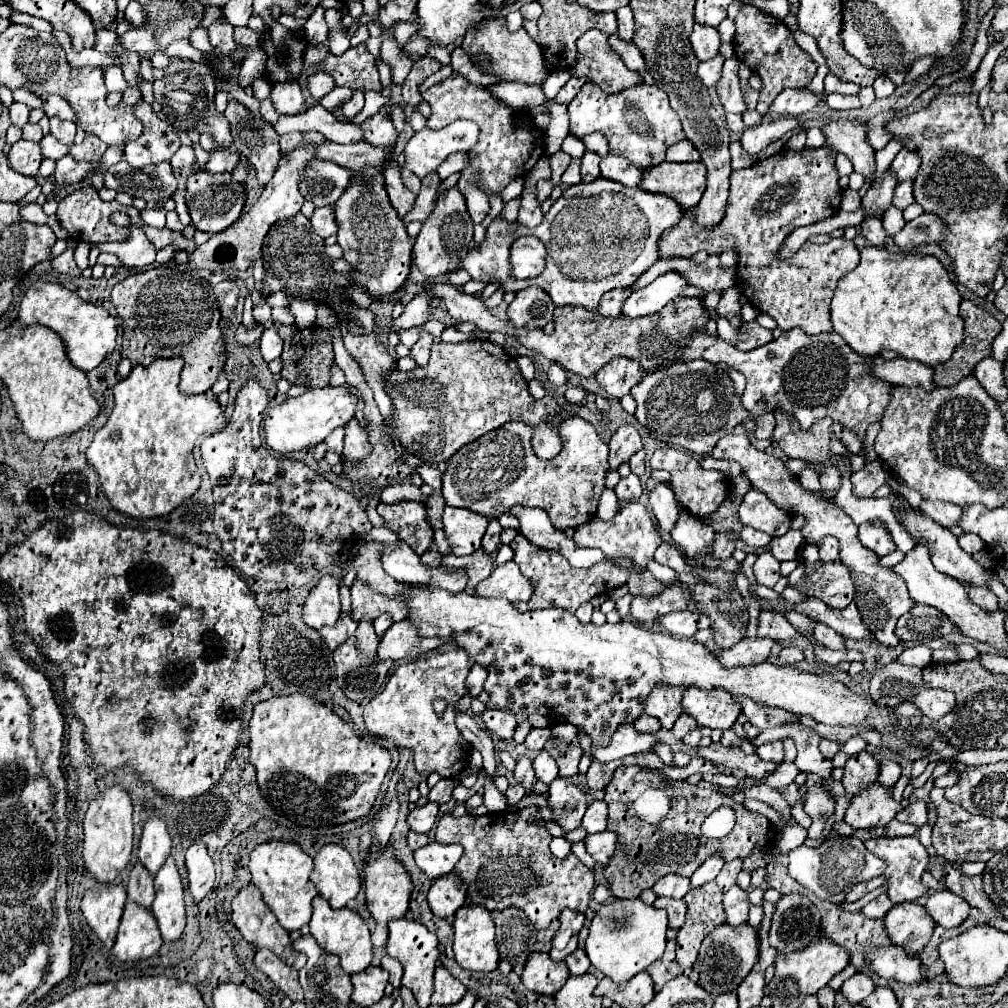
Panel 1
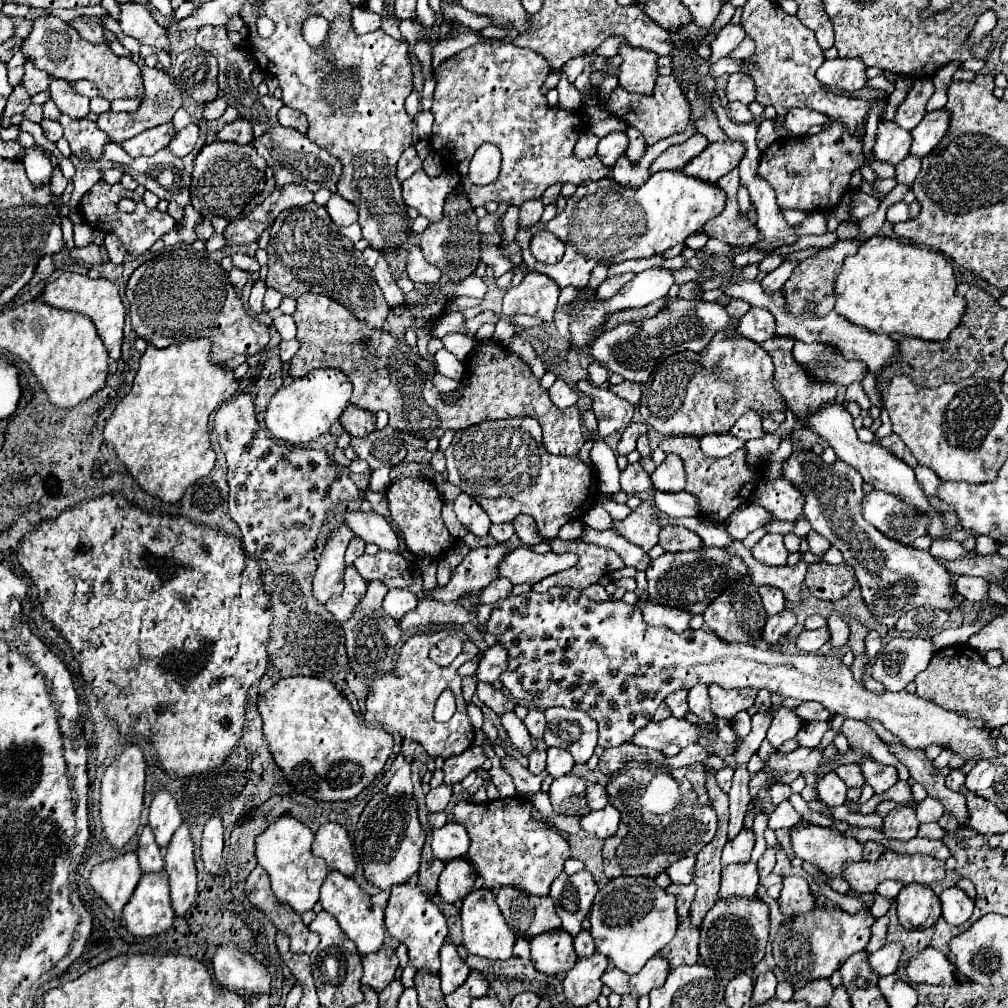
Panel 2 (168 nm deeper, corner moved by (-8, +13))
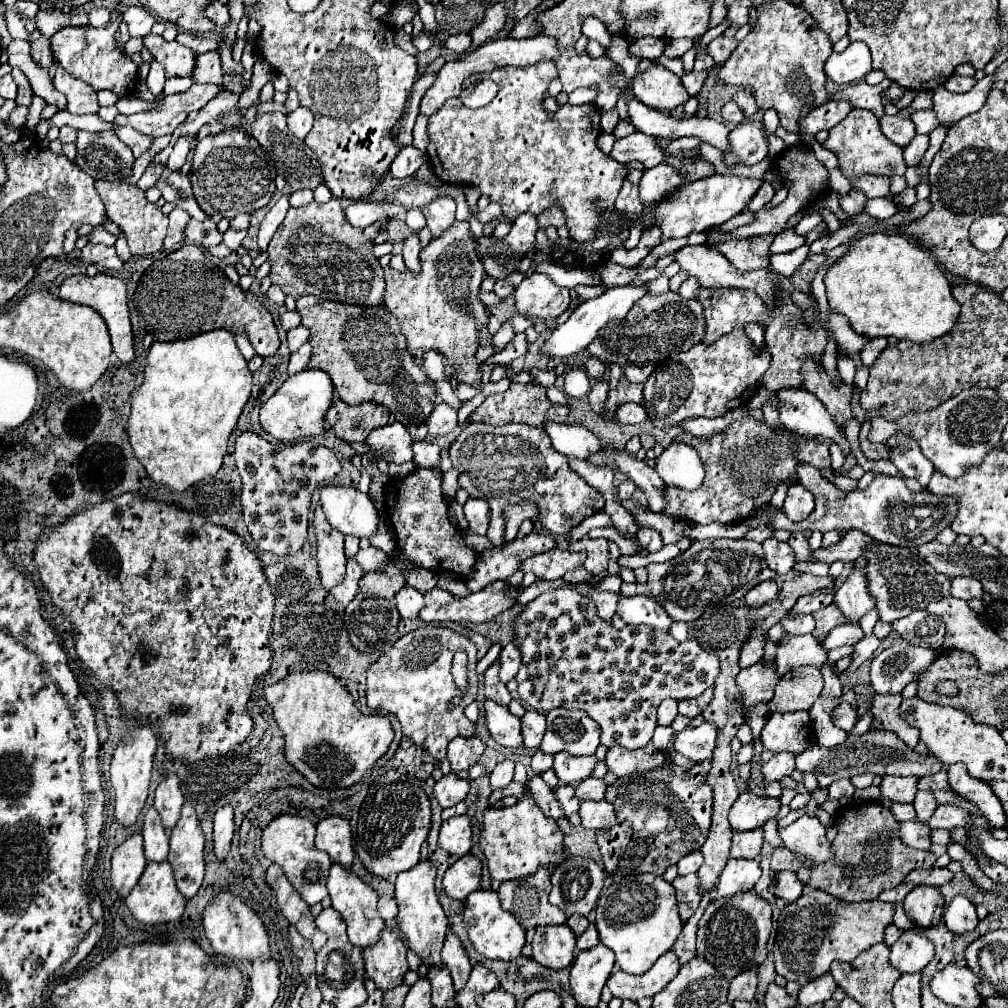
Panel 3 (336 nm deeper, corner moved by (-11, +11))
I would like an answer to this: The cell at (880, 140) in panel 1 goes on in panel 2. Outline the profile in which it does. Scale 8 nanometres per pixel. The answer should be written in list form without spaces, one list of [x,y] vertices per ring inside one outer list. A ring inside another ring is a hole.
[[[930,79],[928,81],[914,81],[914,87],[910,89],[904,103],[900,105],[894,121],[902,129],[912,131],[922,121],[922,117],[926,115],[926,103],[932,97],[932,93],[934,93],[934,85]]]

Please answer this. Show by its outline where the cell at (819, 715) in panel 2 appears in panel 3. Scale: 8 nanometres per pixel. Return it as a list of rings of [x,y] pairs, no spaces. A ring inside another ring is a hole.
[[[843,701],[839,707],[833,709],[831,719],[833,719],[833,723],[835,723],[839,729],[843,729],[843,731],[849,733],[849,731],[853,729],[855,721],[857,721],[857,713],[855,713],[855,709],[853,709],[849,703]]]

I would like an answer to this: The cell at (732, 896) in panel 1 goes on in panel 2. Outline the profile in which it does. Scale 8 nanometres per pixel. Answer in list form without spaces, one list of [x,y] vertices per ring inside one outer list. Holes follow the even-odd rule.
[[[734,863],[722,867],[722,881],[718,897],[754,897],[758,887],[756,863]]]

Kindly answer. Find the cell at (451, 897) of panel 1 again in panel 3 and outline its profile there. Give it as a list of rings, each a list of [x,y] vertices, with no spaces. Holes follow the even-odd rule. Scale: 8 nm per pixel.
[[[469,853],[467,857],[457,859],[445,871],[443,891],[451,899],[465,901],[465,897],[469,893],[473,893],[475,889],[479,889],[479,881],[481,881],[481,861]]]

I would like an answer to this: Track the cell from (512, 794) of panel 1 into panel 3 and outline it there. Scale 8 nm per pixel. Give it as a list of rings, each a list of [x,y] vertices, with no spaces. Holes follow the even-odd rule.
[[[535,751],[535,755],[533,755],[533,761],[531,761],[531,769],[533,769],[533,773],[537,773],[537,775],[541,775],[541,773],[545,773],[547,769],[551,769],[553,767],[553,755],[547,755],[547,753],[543,753],[543,751]]]

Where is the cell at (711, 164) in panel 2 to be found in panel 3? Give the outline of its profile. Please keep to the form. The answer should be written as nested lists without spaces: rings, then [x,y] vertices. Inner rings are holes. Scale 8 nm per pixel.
[[[743,121],[729,133],[725,165],[753,165],[767,157],[767,135],[763,123]]]

